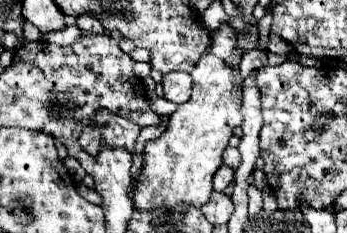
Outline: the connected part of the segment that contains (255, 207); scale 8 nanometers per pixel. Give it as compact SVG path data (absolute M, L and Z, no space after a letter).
M250 185L248 187L248 197L250 197L250 205L248 205L250 217L256 217L262 211L262 193L254 185Z

